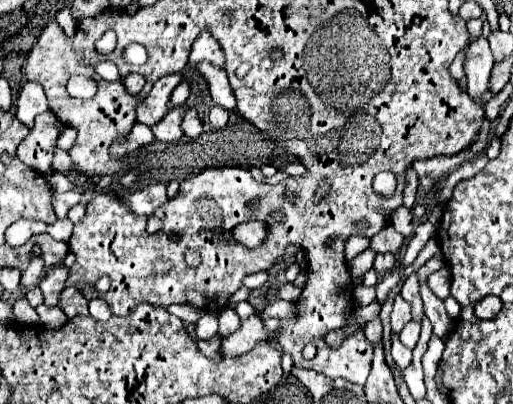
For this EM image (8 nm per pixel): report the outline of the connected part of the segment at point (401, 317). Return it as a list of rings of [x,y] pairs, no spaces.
[[[397,296],[395,304],[393,304],[393,312],[391,312],[391,328],[393,328],[393,332],[399,334],[401,328],[409,320],[411,320],[411,308],[409,308],[409,304],[401,296]]]

